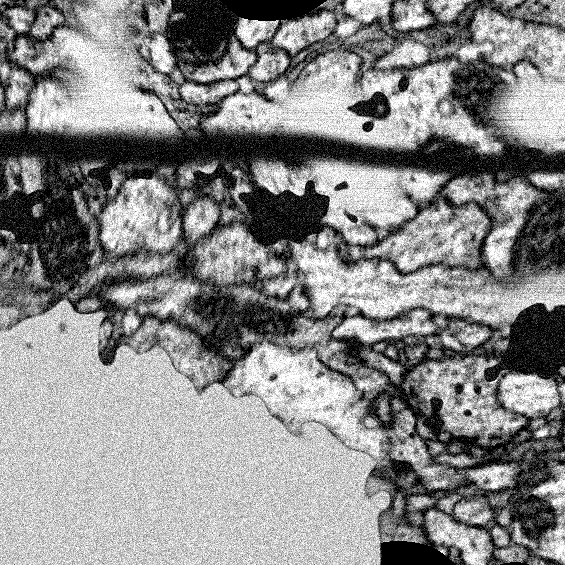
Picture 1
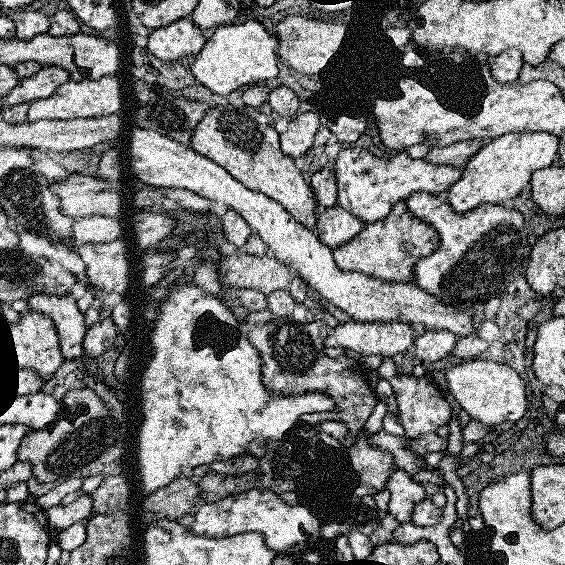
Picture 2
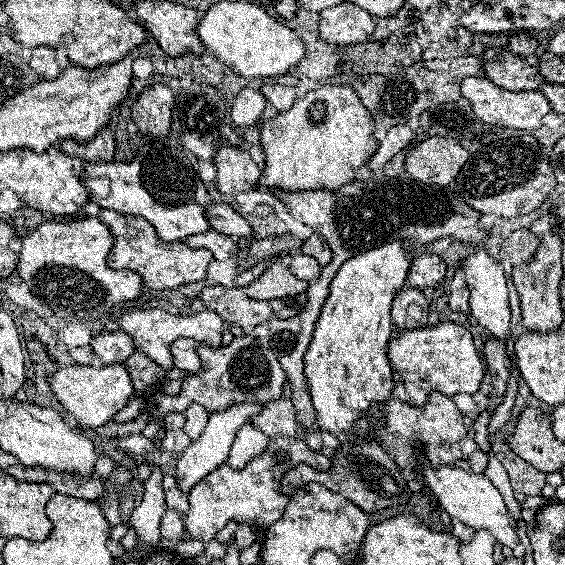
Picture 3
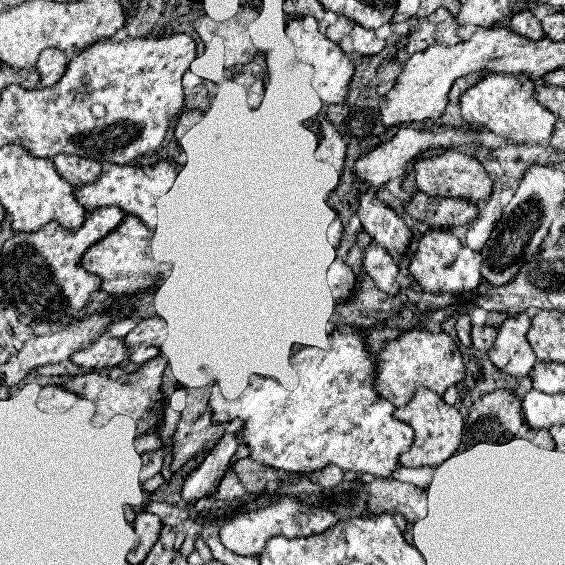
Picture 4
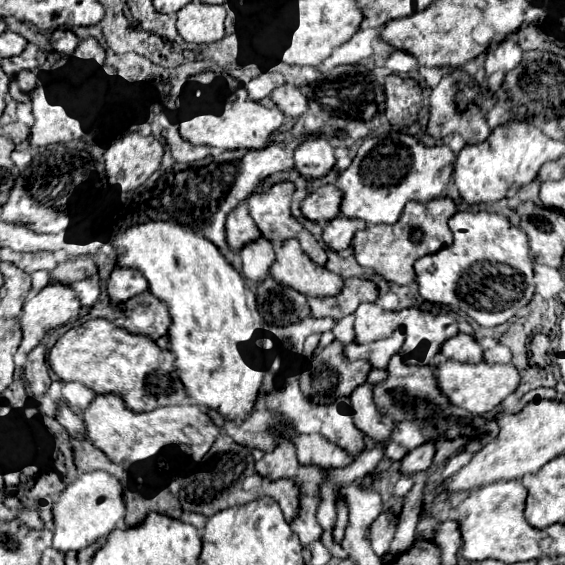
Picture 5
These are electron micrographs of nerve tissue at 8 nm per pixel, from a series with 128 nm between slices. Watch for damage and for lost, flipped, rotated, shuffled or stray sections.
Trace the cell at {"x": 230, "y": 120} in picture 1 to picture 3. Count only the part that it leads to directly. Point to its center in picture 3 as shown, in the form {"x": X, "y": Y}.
{"x": 241, "y": 34}

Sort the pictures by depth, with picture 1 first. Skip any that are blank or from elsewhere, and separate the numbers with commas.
1, 4, 2, 3, 5

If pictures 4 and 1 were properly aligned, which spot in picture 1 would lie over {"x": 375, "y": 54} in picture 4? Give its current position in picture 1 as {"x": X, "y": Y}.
{"x": 191, "y": 103}

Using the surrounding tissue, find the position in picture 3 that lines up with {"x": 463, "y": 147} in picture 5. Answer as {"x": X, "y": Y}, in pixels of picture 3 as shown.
{"x": 85, "y": 155}

